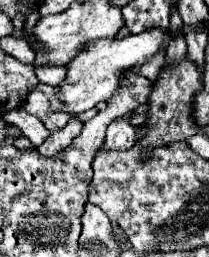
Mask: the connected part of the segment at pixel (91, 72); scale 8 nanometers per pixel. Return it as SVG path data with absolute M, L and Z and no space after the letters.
M146 30L136 36L126 36L122 40L116 38L116 40L88 42L88 46L84 46L76 54L76 58L72 58L66 64L66 78L62 80L62 84L58 84L58 88L60 88L58 98L62 102L60 110L70 116L76 116L84 110L94 108L98 102L106 102L116 92L122 72L132 66L144 64L152 54L156 54L160 50L162 44L168 46L170 38L172 38L172 34L168 30Z

